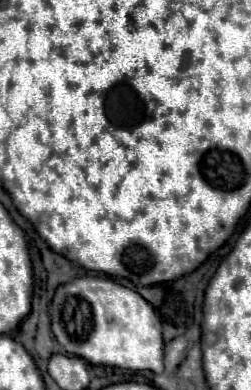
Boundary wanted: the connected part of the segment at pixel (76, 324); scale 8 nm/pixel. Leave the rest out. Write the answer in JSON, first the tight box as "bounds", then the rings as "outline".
{"bounds":[51,276,163,372],"outline":[[[83,276],[57,288],[51,302],[51,328],[59,344],[73,356],[97,366],[163,372],[161,322],[153,306],[135,290],[109,278]]]}

